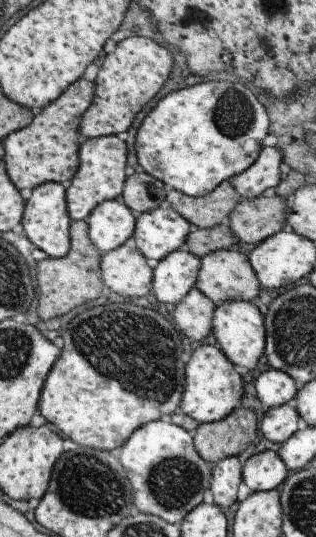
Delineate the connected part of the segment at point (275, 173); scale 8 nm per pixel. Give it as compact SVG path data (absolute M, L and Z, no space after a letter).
M263 146L257 161L243 173L231 179L232 185L242 199L253 199L260 195L272 193L282 180L281 163L283 155L276 146Z

